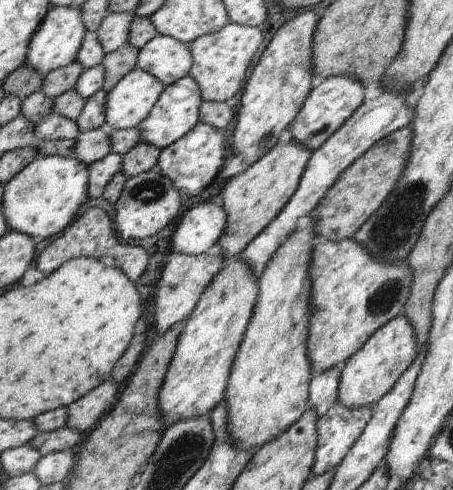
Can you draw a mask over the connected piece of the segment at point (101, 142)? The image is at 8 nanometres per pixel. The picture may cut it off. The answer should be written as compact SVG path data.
M100 128L91 131L80 132L75 140L74 158L83 162L86 166L102 160L111 153L111 144L107 129Z

